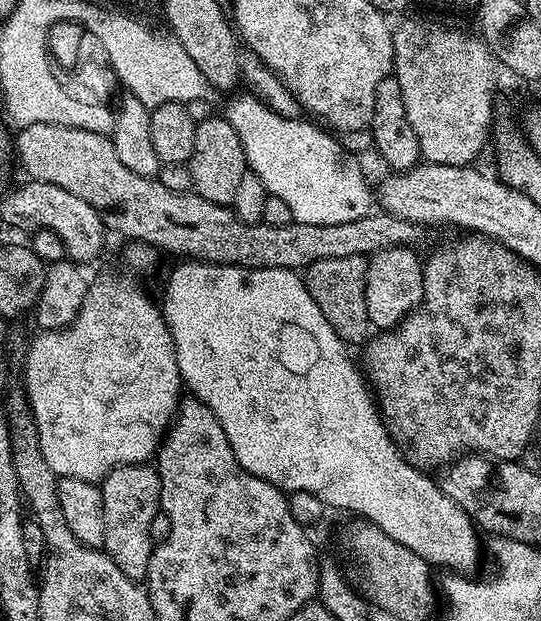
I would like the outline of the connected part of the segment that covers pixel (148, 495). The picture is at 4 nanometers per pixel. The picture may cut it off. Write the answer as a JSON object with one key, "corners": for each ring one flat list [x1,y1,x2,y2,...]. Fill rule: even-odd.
{"corners":[[150,463,122,464,117,466,101,481,103,490,103,517,105,518,105,538,102,551,129,579,143,582,147,579,149,558,153,541,149,526,160,512,159,495,161,482,159,473]]}

